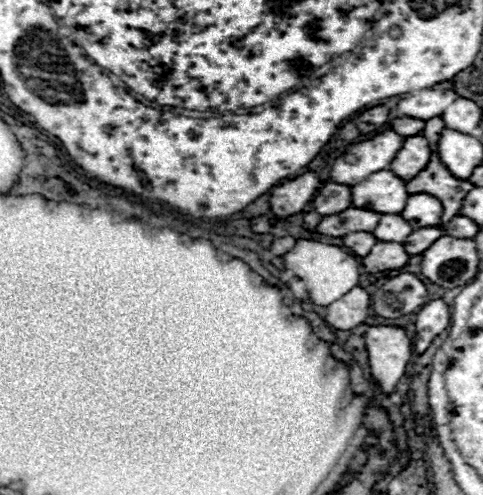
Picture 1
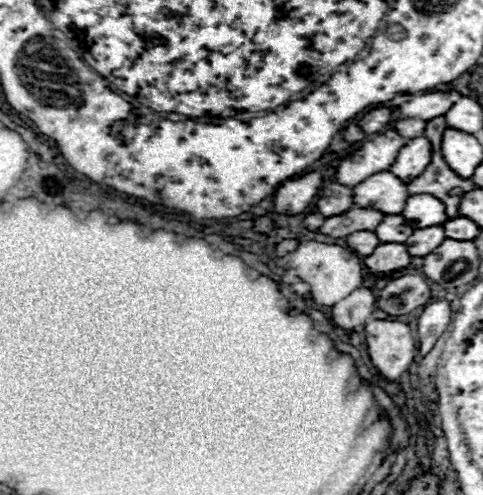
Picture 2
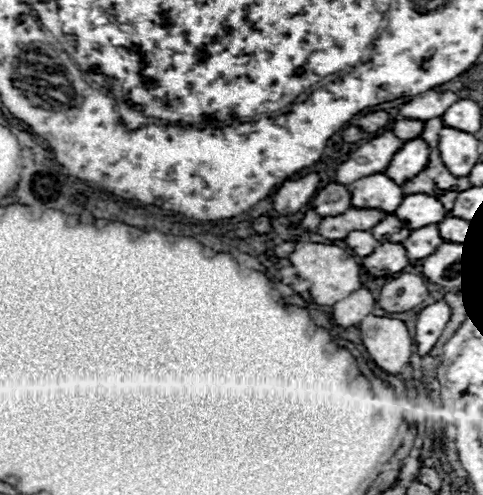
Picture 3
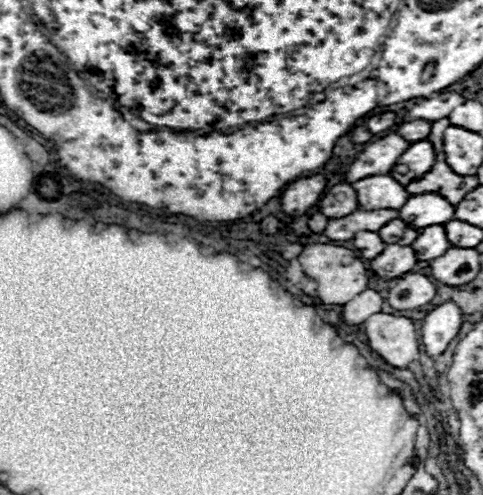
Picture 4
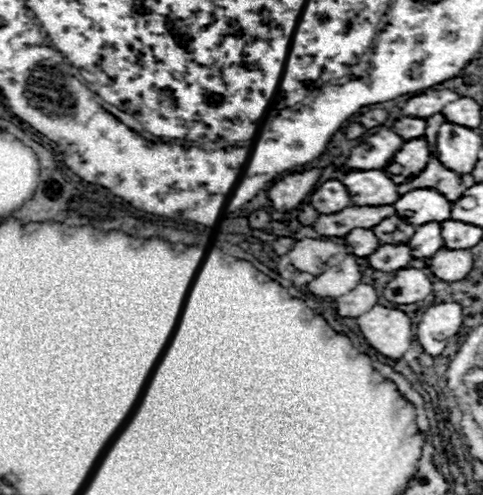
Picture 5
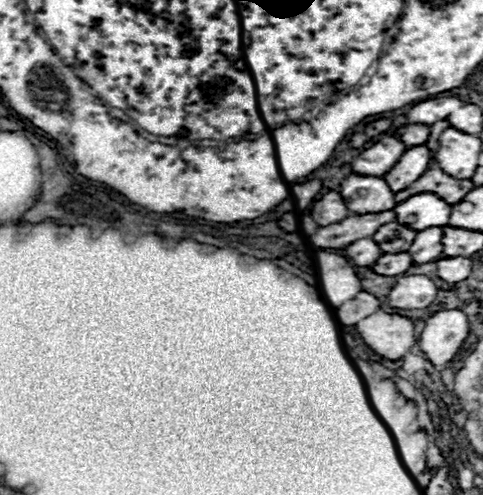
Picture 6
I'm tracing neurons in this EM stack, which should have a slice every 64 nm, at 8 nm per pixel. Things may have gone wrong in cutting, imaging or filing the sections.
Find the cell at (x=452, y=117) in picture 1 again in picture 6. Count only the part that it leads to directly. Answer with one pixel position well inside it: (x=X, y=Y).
(x=469, y=119)

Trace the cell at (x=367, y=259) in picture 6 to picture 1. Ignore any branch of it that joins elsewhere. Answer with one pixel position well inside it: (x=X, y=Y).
(x=361, y=243)

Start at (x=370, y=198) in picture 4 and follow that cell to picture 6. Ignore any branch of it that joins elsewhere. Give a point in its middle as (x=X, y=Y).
(x=363, y=193)

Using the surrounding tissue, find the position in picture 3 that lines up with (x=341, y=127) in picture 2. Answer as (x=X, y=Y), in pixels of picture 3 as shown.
(x=336, y=127)

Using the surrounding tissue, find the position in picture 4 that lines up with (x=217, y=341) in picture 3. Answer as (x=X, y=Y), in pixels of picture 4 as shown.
(x=222, y=341)

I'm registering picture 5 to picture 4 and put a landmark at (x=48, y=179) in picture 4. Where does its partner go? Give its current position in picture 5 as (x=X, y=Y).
(x=54, y=182)

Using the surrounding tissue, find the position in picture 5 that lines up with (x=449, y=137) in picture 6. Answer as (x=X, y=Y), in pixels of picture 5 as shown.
(x=449, y=132)

